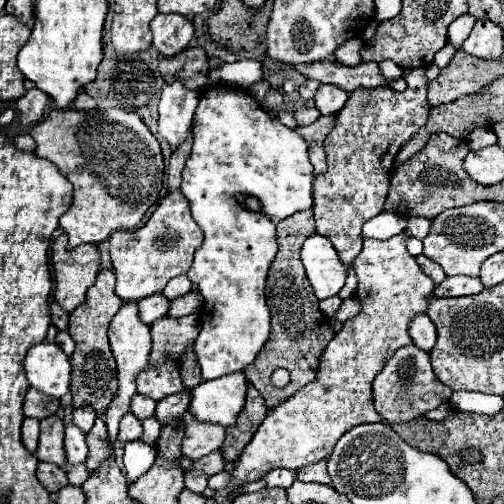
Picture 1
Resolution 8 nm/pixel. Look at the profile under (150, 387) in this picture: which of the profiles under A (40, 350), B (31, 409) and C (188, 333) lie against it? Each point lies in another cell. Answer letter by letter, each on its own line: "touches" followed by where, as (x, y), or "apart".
A: apart
B: apart
C: touches (165, 360)

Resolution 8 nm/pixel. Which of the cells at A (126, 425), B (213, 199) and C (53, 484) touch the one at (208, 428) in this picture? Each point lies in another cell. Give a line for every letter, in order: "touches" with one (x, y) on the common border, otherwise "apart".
A: apart
B: touches (205, 421)
C: apart

